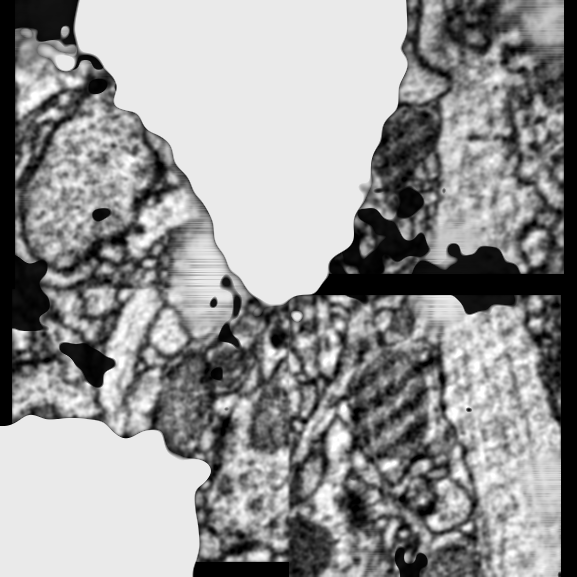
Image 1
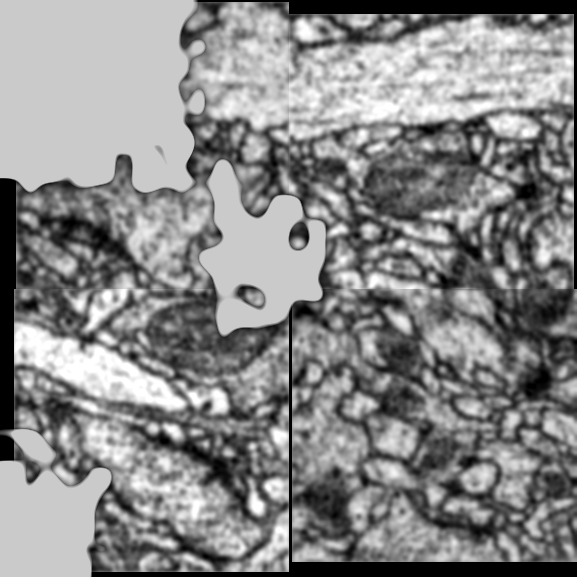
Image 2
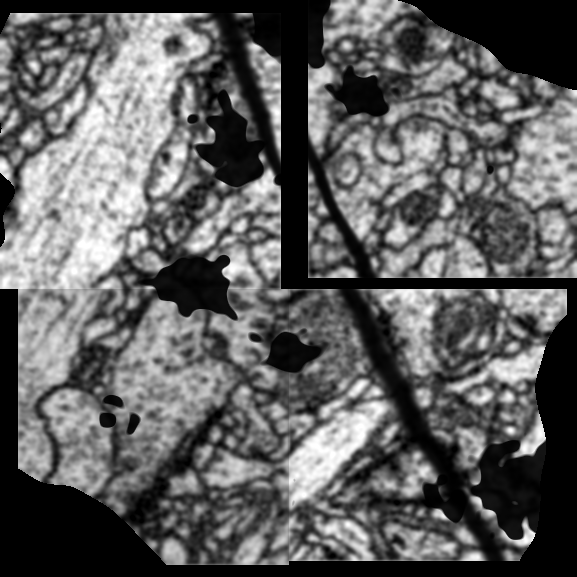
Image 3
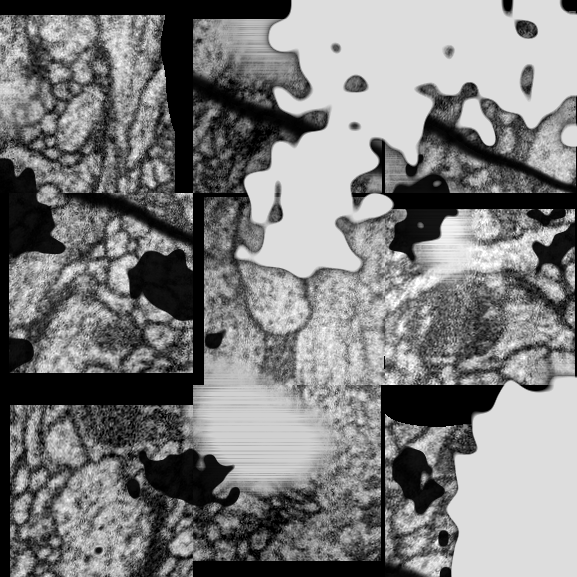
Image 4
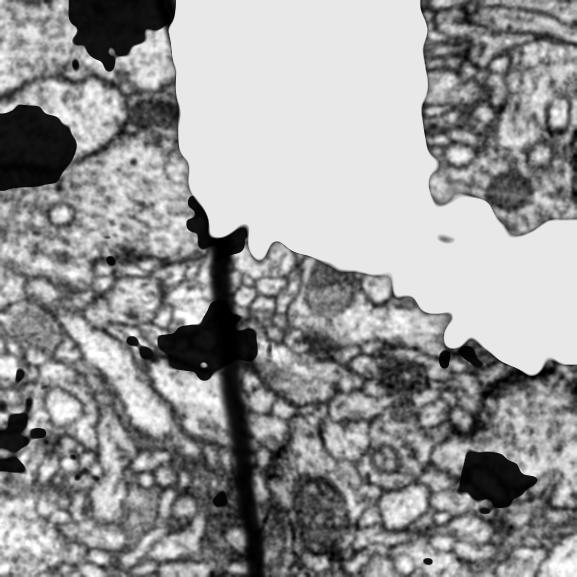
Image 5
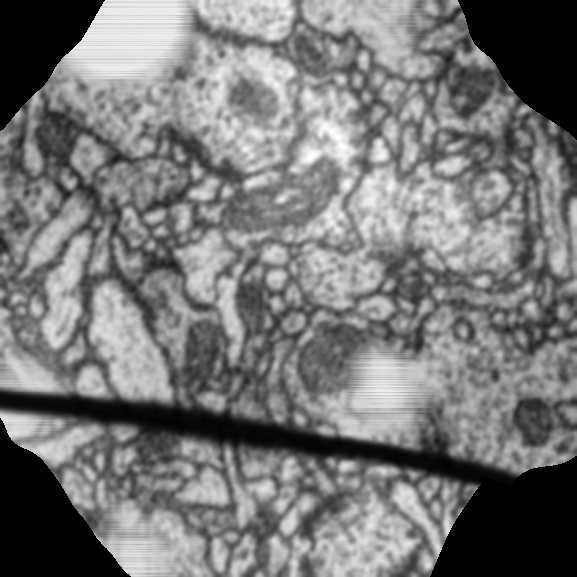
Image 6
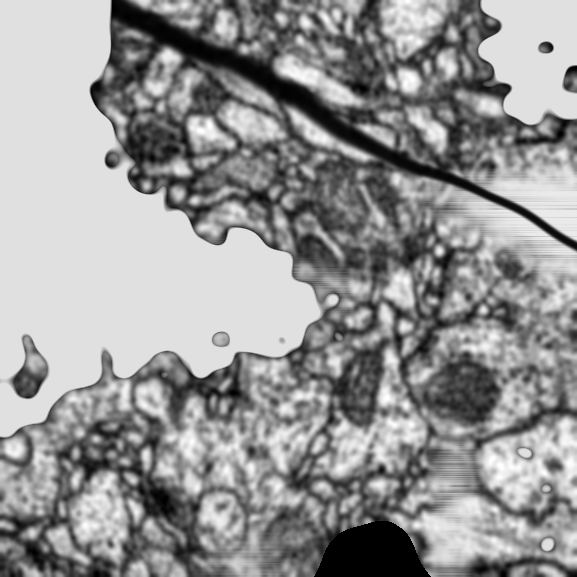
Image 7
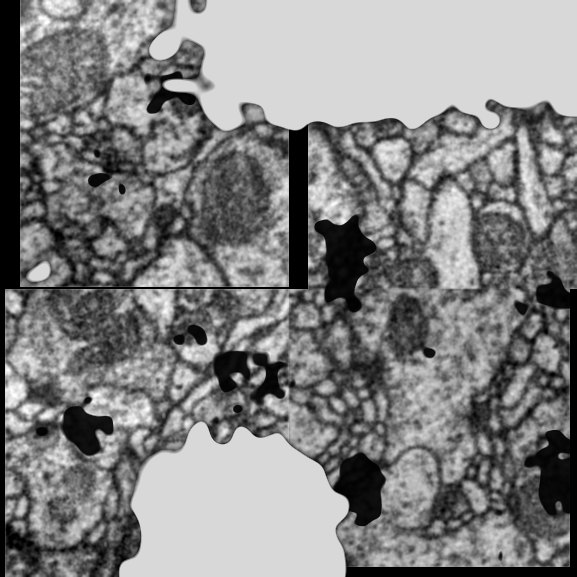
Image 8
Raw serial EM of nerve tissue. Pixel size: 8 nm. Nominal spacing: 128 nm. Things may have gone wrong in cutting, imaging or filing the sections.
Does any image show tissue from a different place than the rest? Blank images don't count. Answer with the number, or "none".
none

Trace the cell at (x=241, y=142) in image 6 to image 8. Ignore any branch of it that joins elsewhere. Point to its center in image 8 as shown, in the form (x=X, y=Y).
(x=247, y=200)

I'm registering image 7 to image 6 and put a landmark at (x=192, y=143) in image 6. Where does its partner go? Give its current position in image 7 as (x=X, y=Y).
(x=469, y=320)

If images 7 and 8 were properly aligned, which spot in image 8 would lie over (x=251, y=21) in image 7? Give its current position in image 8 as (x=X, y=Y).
(x=571, y=181)

